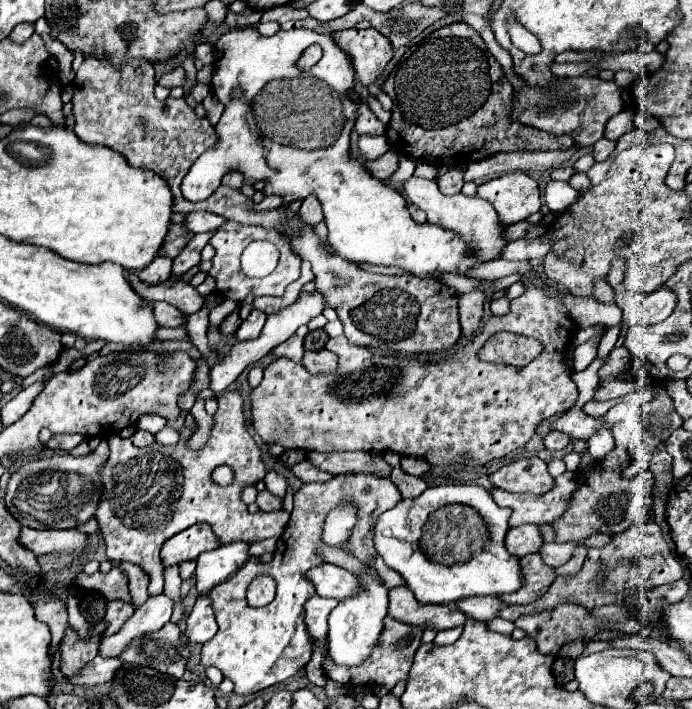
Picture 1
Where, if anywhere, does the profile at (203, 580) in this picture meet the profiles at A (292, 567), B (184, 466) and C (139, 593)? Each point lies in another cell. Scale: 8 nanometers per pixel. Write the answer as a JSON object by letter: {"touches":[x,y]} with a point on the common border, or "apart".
{"A":{"touches":[229,576]},"B":{"touches":[234,541]},"C":"apart"}

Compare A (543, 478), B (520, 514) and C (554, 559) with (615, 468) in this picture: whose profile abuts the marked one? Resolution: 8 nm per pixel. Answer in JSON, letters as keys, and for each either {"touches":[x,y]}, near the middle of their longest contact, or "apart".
{"A":"apart","B":{"touches":[569,500]},"C":{"touches":[565,542]}}

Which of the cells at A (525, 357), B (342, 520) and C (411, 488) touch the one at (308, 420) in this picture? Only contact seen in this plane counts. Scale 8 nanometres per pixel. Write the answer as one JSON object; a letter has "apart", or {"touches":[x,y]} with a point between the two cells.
{"A":{"touches":[503,362]},"B":"apart","C":{"touches":[391,452]}}

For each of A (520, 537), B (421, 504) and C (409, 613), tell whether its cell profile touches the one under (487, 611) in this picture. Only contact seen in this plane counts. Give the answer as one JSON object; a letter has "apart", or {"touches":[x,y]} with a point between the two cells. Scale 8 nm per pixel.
{"A":"apart","B":{"touches":[475,595]},"C":{"touches":[459,610]}}

